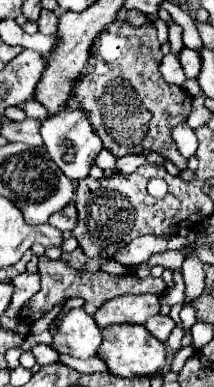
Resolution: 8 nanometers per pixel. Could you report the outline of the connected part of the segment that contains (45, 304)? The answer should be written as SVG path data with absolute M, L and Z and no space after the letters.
M45 256L39 258L39 274L41 274L41 290L23 306L21 310L21 318L27 320L27 322L35 322L37 318L41 318L45 312L49 312L53 306L57 306L59 302L67 300L67 298L73 298L73 296L81 296L85 300L85 312L87 314L95 314L97 308L115 298L115 296L123 296L123 294L155 294L155 296L161 296L165 292L165 282L163 278L153 278L153 276L147 276L147 278L137 278L135 274L127 274L127 276L113 276L113 274L105 274L105 272L75 272L71 266L67 266L65 262L61 260L47 260Z

